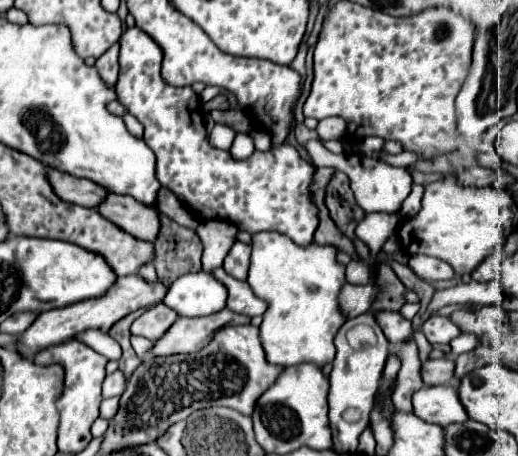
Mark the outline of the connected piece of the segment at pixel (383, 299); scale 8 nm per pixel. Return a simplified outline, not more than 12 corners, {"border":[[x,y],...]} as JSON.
{"border":[[380,263],[376,285],[382,285],[372,307],[400,311],[406,305],[406,287],[394,271]]}

